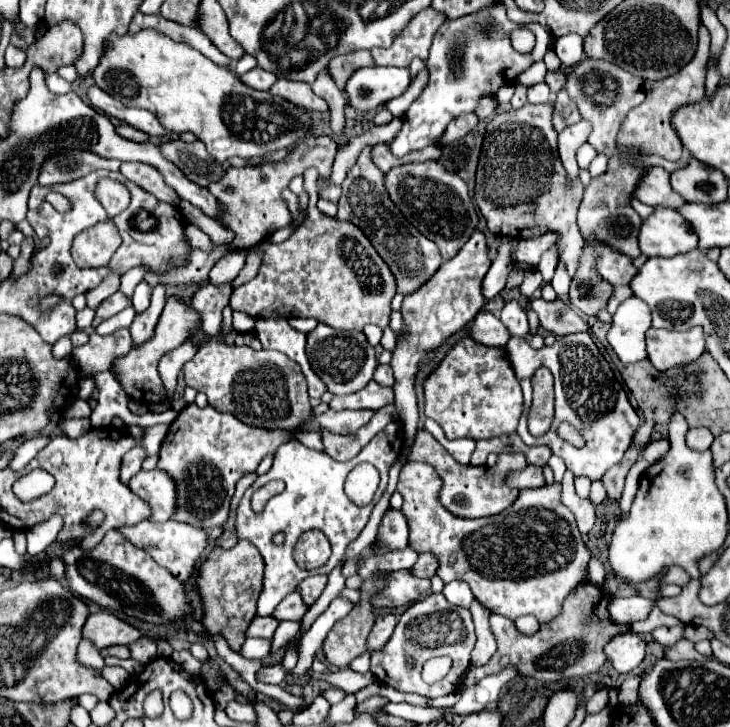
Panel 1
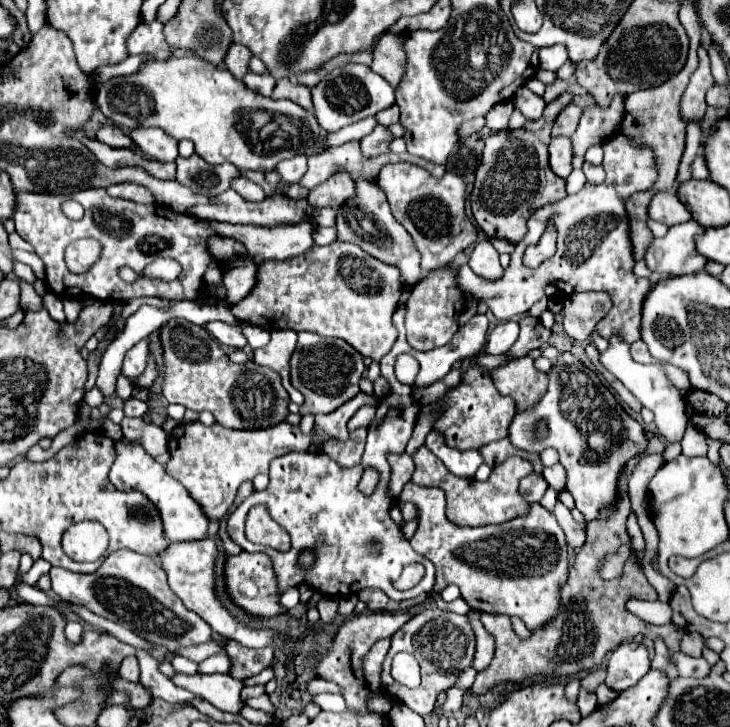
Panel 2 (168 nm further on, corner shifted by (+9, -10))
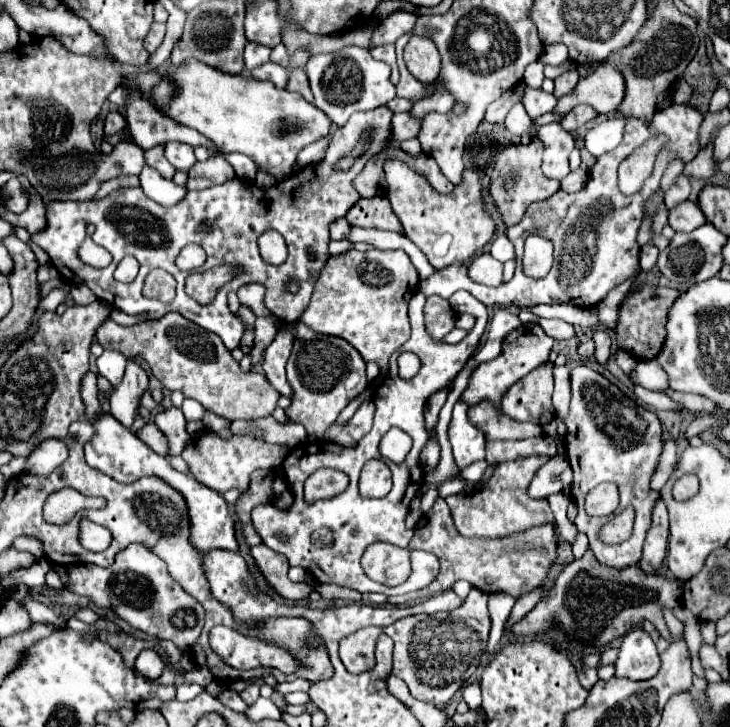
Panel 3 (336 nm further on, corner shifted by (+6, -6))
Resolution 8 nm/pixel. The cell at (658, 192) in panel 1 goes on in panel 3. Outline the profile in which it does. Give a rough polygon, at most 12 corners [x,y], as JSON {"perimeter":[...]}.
{"perimeter":[[691,201],[669,211],[669,225],[689,233],[705,223],[703,211]]}

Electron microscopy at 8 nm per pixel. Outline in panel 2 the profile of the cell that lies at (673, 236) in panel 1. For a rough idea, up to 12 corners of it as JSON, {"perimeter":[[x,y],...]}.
{"perimeter":[[686,221],[654,237],[644,261],[660,275],[702,271],[694,247],[704,227]]}

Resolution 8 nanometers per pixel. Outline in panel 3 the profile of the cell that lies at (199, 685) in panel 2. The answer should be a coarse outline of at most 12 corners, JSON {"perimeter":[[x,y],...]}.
{"perimeter":[[143,649],[135,661],[147,677],[163,673],[163,661],[153,649]]}

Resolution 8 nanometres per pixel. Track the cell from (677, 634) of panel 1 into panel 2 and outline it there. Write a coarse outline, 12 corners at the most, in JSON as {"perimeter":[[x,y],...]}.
{"perimeter":[[674,655],[674,667],[684,677],[706,677],[710,665],[704,657]]}

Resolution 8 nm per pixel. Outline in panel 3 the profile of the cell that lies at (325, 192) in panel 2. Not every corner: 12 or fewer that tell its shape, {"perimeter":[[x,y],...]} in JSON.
{"perimeter":[[385,195],[361,199],[349,209],[355,227],[403,233]]}

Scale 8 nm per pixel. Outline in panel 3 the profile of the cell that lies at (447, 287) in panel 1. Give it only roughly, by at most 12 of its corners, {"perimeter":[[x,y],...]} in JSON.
{"perimeter":[[427,297],[425,325],[435,341],[455,327],[447,299]]}

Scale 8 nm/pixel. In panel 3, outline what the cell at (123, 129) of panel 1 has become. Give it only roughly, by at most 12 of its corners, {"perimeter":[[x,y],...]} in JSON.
{"perimeter":[[111,111],[105,133],[121,133],[127,125],[123,113]]}

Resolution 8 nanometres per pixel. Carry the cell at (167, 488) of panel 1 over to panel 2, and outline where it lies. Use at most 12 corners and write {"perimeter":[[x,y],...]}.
{"perimeter":[[116,441],[118,491],[142,491],[168,541],[204,539],[206,515],[140,445]]}

